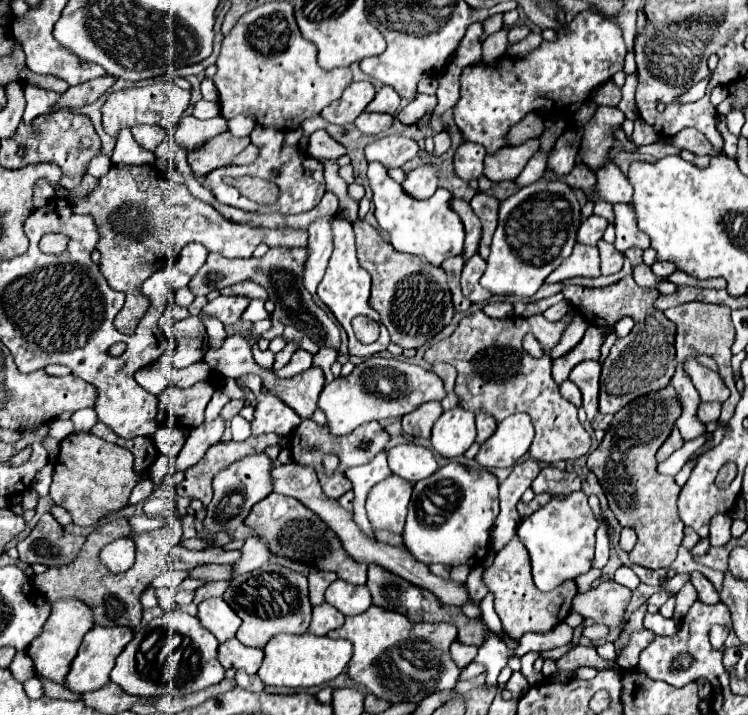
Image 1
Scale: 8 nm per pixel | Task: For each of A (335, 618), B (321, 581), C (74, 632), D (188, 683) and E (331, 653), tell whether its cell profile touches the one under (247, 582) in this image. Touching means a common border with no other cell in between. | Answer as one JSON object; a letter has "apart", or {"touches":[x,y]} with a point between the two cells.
{"A":{"touches":[310,619]},"B":{"touches":[308,591]},"C":"apart","D":"apart","E":{"touches":[285,633]}}

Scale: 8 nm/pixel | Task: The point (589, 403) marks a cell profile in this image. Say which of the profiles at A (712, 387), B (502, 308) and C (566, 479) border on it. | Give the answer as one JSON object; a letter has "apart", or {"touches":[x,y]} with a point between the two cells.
{"A":"apart","B":"apart","C":"apart"}

